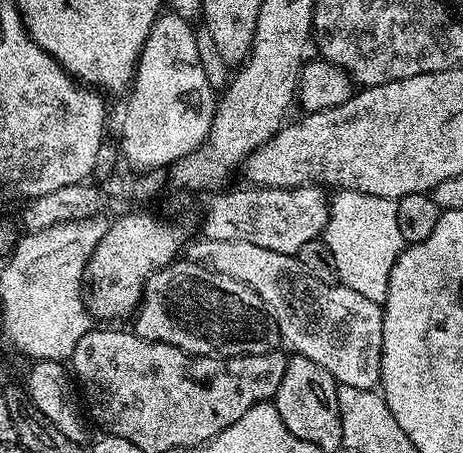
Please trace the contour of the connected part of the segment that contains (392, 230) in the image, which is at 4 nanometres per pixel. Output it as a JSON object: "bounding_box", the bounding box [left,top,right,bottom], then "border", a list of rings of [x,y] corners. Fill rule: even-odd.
{"bounding_box":[323,190,406,304],"border":[[[338,190],[329,204],[329,220],[323,238],[327,249],[335,256],[340,286],[355,289],[355,293],[363,293],[363,297],[384,304],[391,269],[406,246],[403,233],[399,233],[396,202],[387,197]]]}

